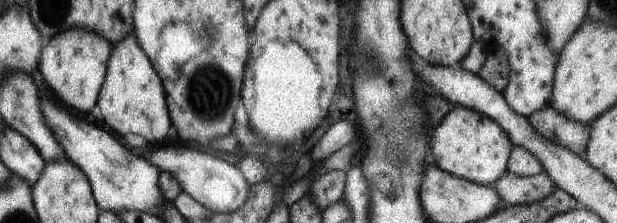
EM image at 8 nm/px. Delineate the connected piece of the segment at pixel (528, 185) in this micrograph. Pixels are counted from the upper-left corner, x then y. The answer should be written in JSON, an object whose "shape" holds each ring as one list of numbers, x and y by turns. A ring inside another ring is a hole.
{"shape":[[506,171,492,186,504,205,530,205,558,188,546,172,523,177]]}

